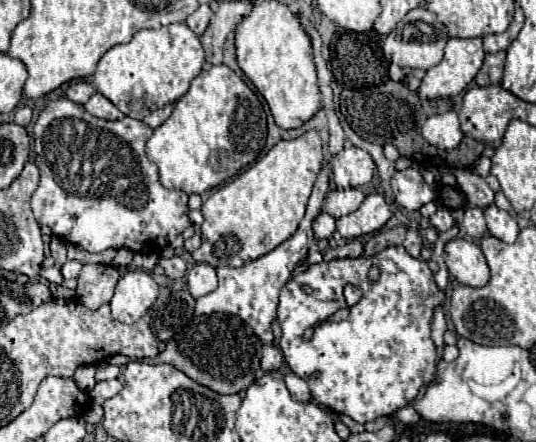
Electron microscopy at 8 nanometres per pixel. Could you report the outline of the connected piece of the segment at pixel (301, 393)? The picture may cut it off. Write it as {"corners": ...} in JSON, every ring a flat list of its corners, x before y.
{"corners":[[289,373,285,375,285,385,289,389,289,393,293,395,293,399,297,401,311,401,311,391,309,391,309,385,307,381,303,381,301,377,297,377,295,373]]}

